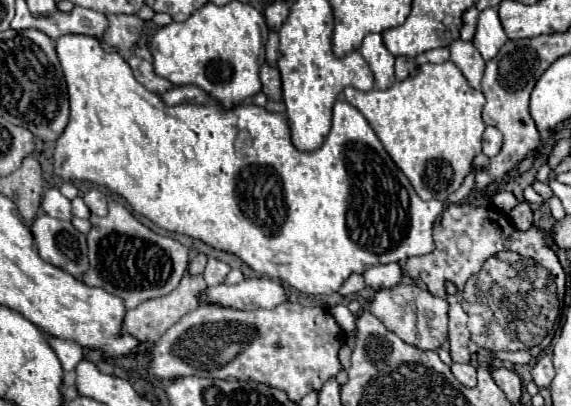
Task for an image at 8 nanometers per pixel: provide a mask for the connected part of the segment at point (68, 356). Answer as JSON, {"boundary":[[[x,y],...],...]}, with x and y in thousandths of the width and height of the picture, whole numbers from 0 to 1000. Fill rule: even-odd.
{"boundary":[[[82,823],[82,842],[86,852],[93,857],[93,867],[100,872],[100,882],[107,887],[107,901],[114,916],[124,916],[131,911],[131,901],[145,887],[145,857],[128,842],[128,837],[110,837],[110,833],[100,833],[100,828],[86,828]]]}

